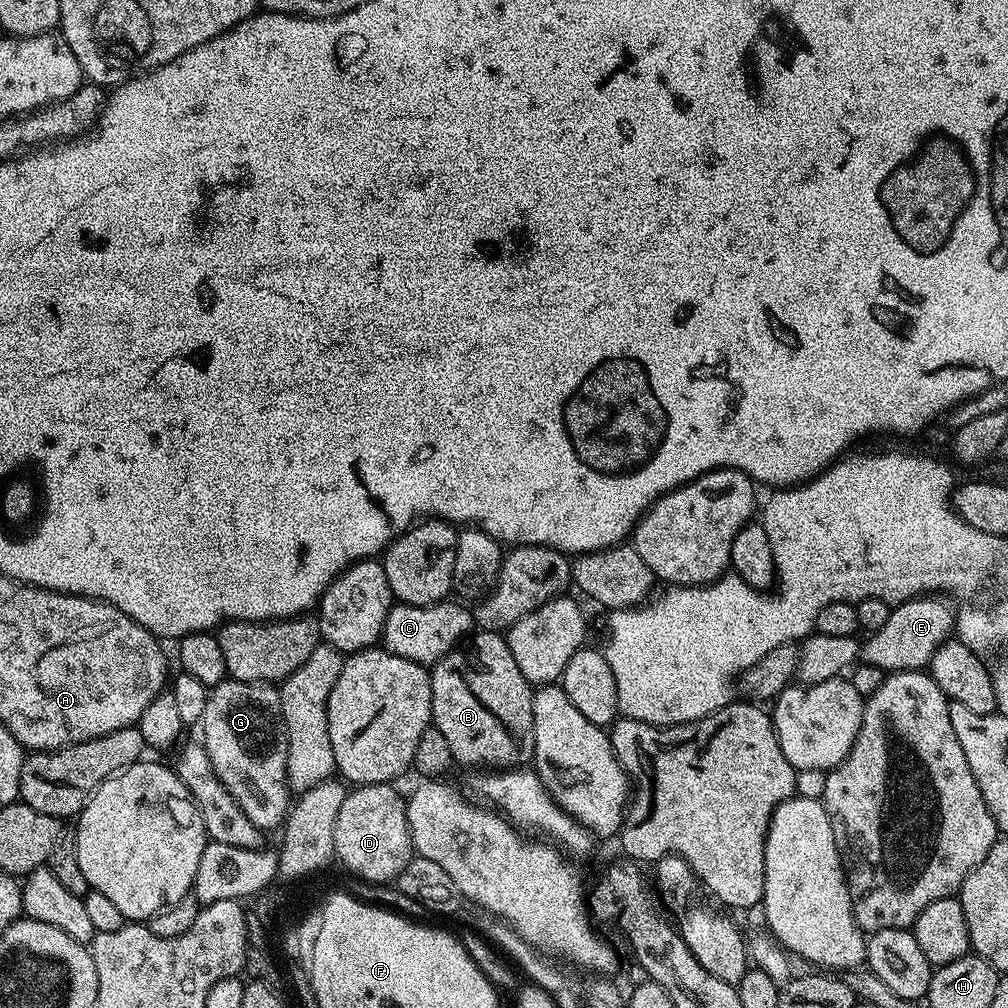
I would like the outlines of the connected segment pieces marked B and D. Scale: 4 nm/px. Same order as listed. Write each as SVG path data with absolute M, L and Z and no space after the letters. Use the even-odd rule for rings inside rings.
M499 632L471 633L467 642L447 652L431 669L432 724L446 737L450 754L457 765L465 764L472 770L507 770L523 768L534 754L533 685L522 678L522 670L514 663L507 639Z
M391 783L353 787L342 802L342 810L338 810L338 822L334 822L335 859L372 884L395 881L414 855L406 818L408 805L392 787Z

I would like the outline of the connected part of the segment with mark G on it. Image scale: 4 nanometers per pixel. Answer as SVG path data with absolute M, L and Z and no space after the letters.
M225 678L209 691L203 728L202 743L214 766L214 774L218 774L242 814L262 830L279 829L290 807L286 770L288 735L279 691L271 684Z

